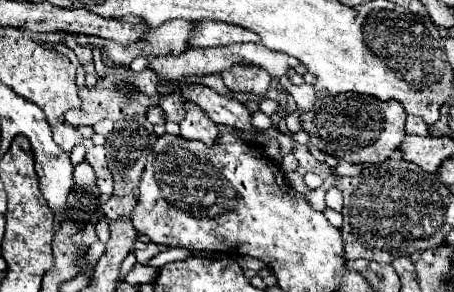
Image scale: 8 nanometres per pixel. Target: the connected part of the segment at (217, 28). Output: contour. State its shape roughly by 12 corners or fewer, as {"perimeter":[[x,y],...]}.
{"perimeter":[[193,21],[189,47],[257,41],[257,33],[221,21]]}

